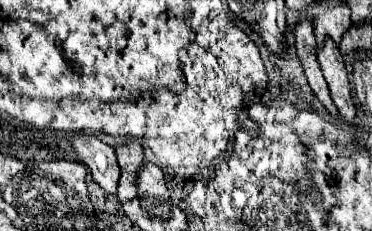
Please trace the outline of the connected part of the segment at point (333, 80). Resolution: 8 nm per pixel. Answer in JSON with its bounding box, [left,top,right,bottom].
[317,39,355,123]

